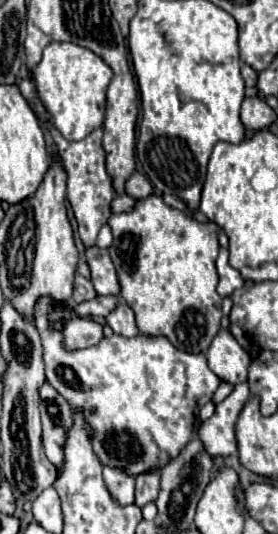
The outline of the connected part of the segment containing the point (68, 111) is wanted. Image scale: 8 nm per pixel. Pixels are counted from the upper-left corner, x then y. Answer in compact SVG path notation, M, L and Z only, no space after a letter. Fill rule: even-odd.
M54 41L46 45L40 63L32 71L36 93L44 105L50 123L68 139L80 141L94 129L102 127L106 89L112 79L112 69L90 49L74 43Z

